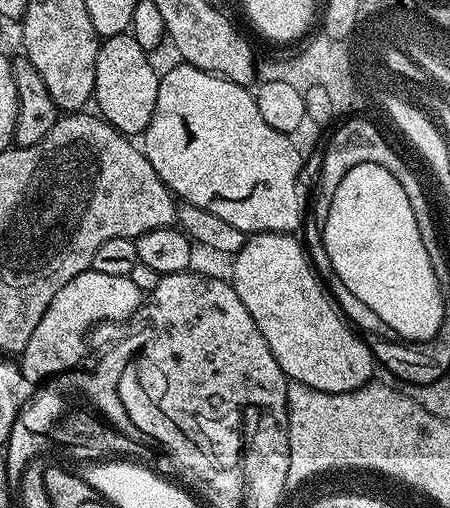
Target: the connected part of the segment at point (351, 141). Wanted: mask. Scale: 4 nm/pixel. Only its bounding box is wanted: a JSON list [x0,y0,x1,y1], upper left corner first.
[314,117,434,241]

